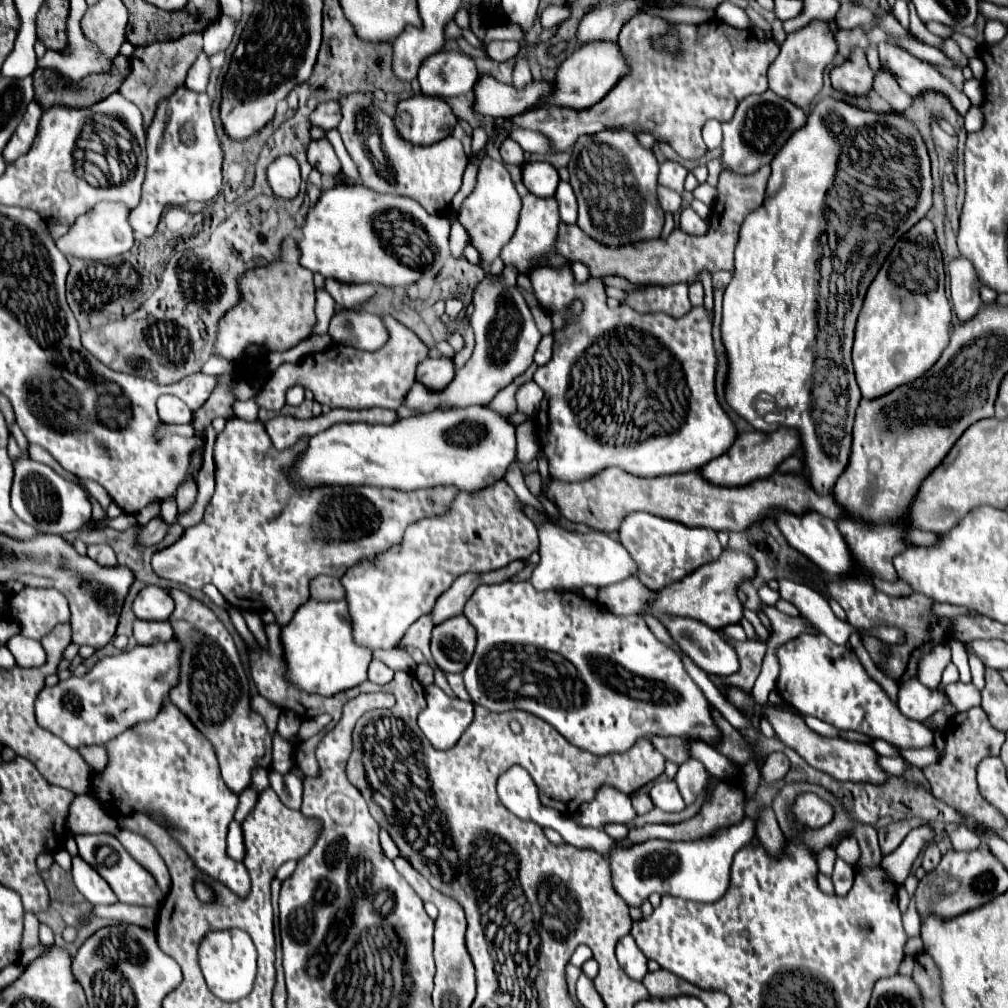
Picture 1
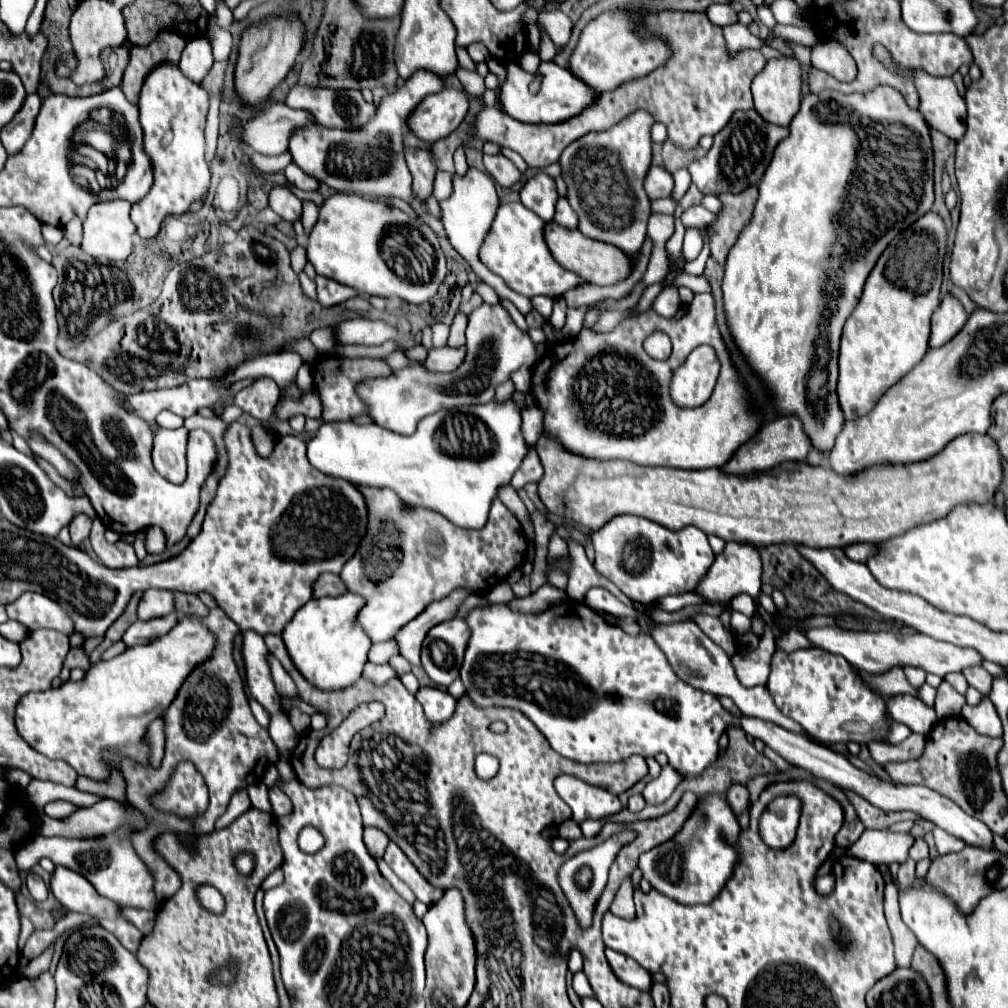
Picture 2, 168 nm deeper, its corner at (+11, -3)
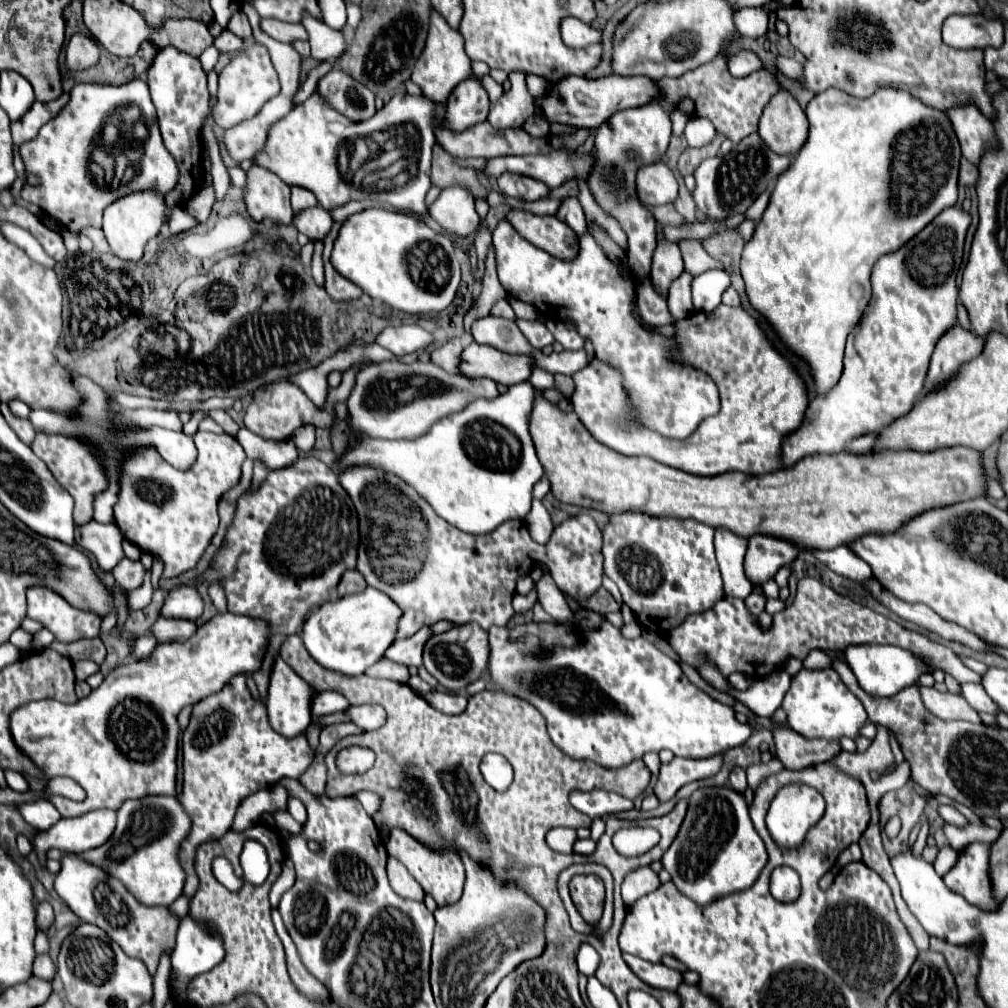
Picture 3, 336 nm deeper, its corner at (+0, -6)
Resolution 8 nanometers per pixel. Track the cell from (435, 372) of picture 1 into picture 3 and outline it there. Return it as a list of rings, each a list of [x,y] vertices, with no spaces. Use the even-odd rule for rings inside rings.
[[[472,343],[462,351],[458,369],[466,377],[490,377],[496,383],[514,385],[526,381],[534,369],[530,357],[508,355],[490,345]]]

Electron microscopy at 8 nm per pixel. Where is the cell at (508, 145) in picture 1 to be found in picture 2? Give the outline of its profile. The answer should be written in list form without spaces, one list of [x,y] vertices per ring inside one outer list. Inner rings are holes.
[[[501,154],[483,156],[483,166],[485,166],[487,174],[495,182],[499,182],[503,188],[509,188],[521,180],[521,172],[515,166],[511,166],[511,160],[503,158]]]

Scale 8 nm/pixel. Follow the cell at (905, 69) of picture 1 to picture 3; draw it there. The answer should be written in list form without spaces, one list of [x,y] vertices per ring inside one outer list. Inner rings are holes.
[[[956,105],[954,109],[946,111],[950,117],[952,129],[960,141],[962,155],[978,165],[980,155],[984,153],[986,145],[994,141],[994,129],[988,117],[982,115],[982,111],[976,105]]]

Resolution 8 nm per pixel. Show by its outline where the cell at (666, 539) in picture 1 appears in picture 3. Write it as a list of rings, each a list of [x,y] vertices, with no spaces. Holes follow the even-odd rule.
[[[618,513],[612,515],[604,527],[602,555],[604,573],[618,585],[624,603],[630,605],[638,623],[660,635],[666,635],[668,629],[680,625],[688,613],[706,611],[724,597],[722,577],[714,555],[714,529],[704,523],[692,519],[650,517],[644,513]]]

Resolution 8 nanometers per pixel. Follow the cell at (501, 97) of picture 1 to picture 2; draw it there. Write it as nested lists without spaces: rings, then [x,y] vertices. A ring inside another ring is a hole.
[[[541,62],[541,68],[537,70],[535,76],[521,70],[519,64],[513,64],[513,68],[507,70],[505,86],[501,90],[499,100],[501,100],[503,108],[505,108],[505,112],[509,116],[513,116],[515,120],[555,124],[555,122],[569,120],[569,118],[581,114],[587,106],[595,104],[597,98],[599,98],[595,94],[597,92],[591,86],[587,86],[583,80],[579,80],[569,70],[557,66],[555,62]],[[533,84],[535,84],[535,92],[533,92]]]

